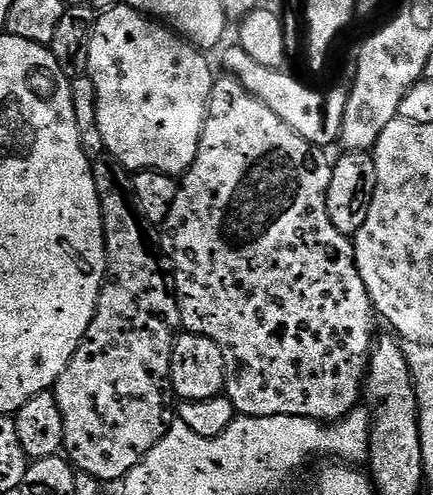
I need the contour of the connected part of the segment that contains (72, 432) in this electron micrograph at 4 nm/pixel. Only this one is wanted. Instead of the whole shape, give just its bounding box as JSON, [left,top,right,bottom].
[59,155,179,472]

